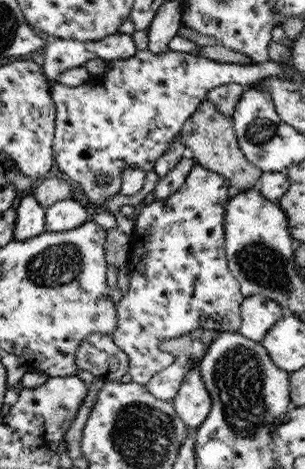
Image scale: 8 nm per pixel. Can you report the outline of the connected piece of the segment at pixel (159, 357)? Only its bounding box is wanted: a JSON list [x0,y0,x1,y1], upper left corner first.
[111,163,241,385]

